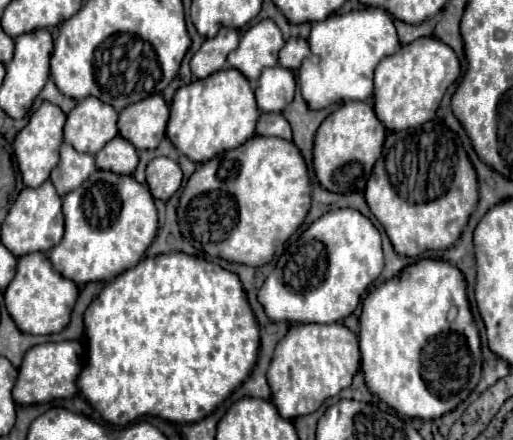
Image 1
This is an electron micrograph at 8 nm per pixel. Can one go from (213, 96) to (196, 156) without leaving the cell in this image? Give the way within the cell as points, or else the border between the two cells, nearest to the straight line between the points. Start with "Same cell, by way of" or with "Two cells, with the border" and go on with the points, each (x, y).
Same cell, by way of (206, 126)

